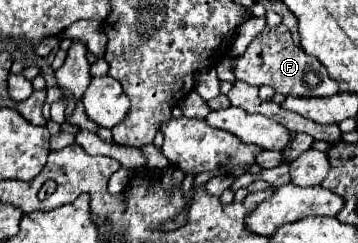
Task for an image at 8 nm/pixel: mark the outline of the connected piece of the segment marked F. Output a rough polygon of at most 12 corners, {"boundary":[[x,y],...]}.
{"boundary":[[265,29],[235,77],[295,97],[331,97],[339,83],[285,29]]}

